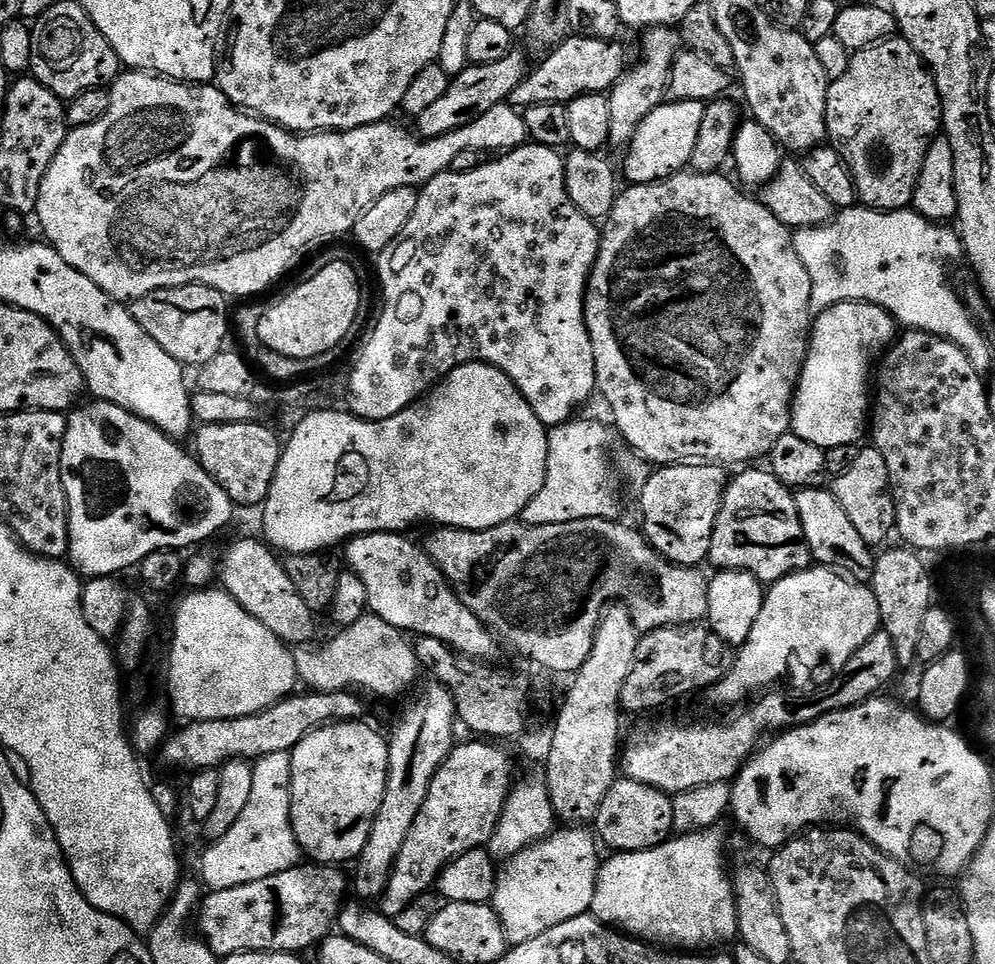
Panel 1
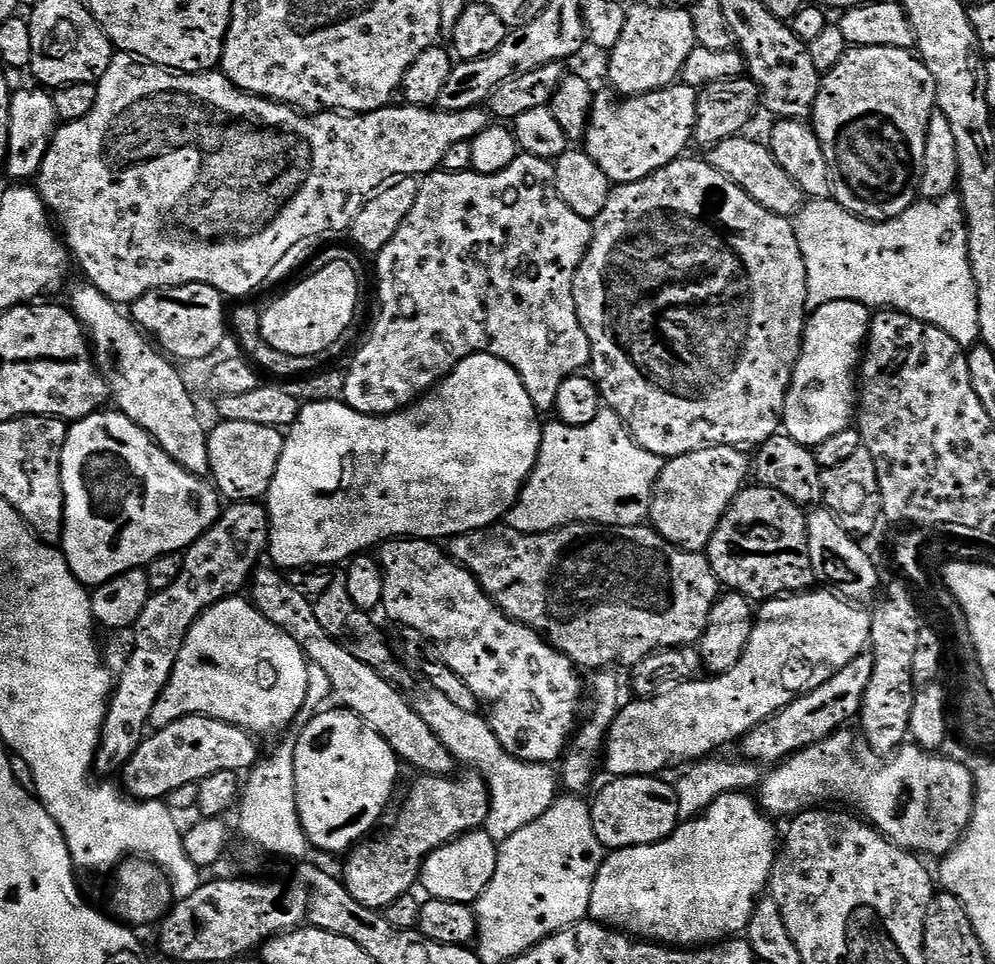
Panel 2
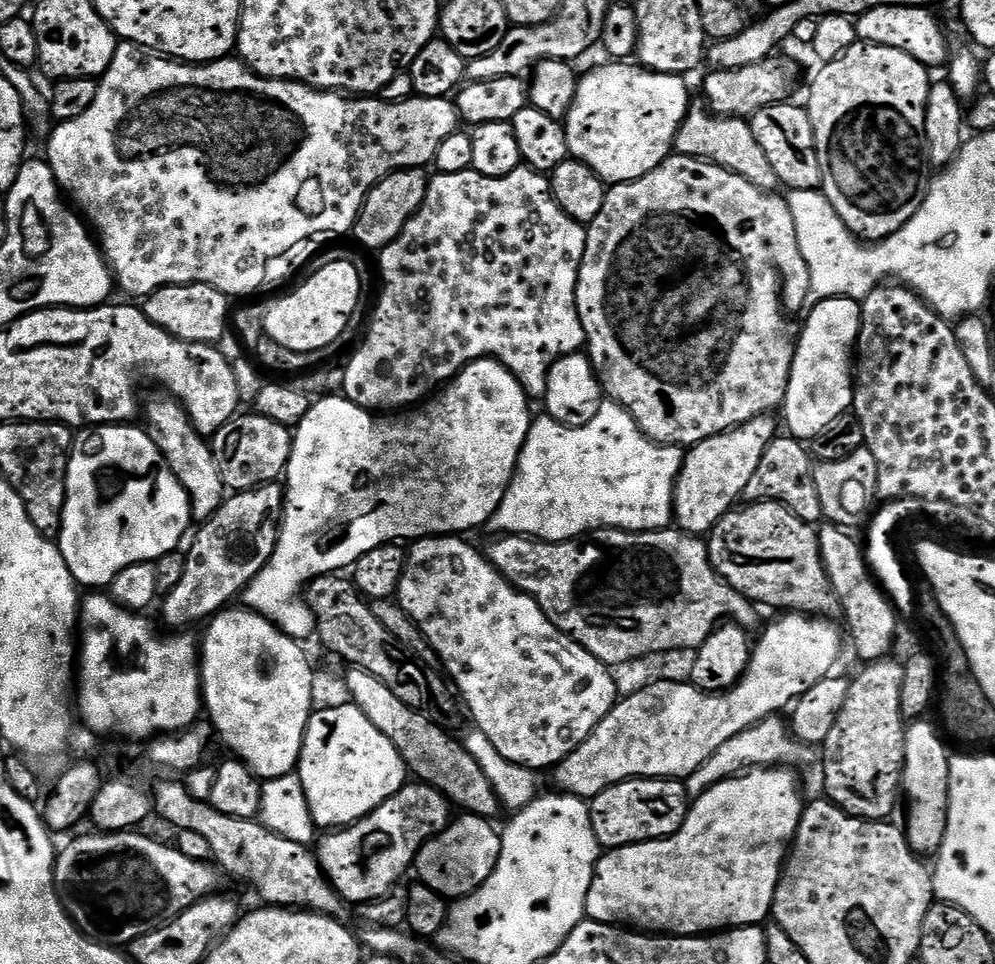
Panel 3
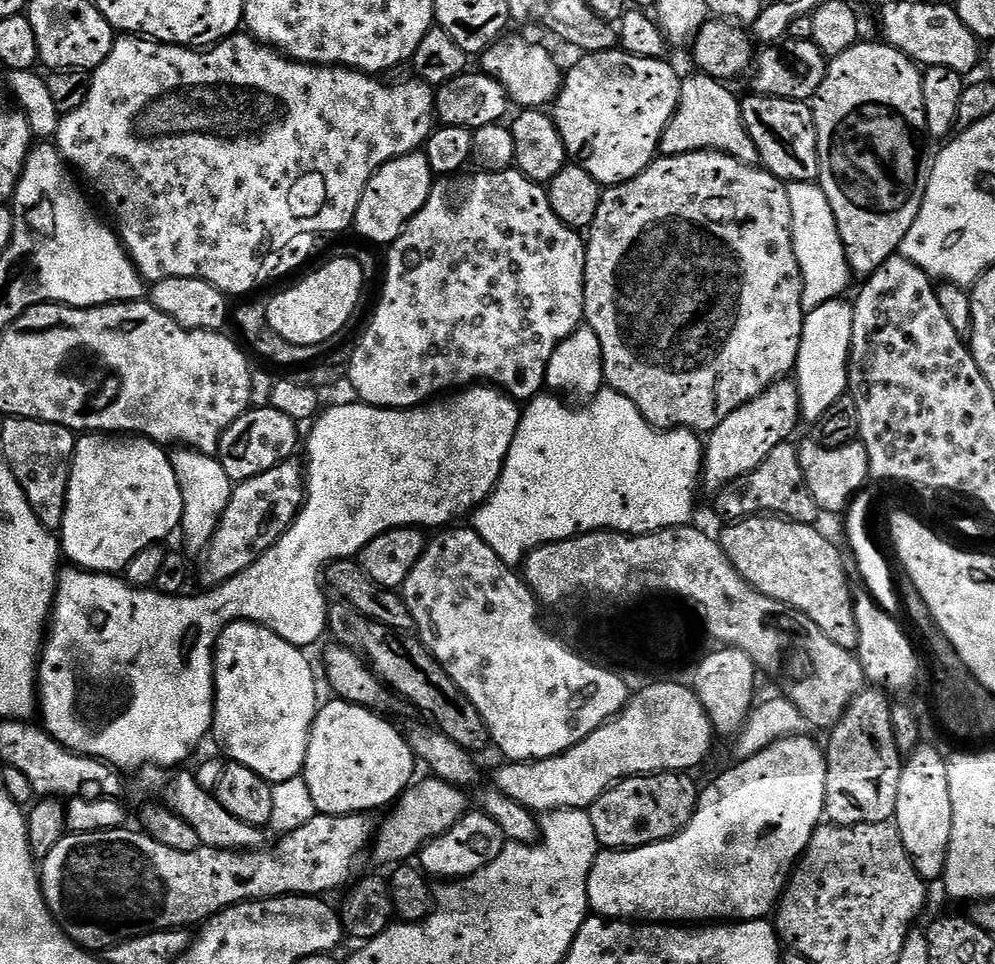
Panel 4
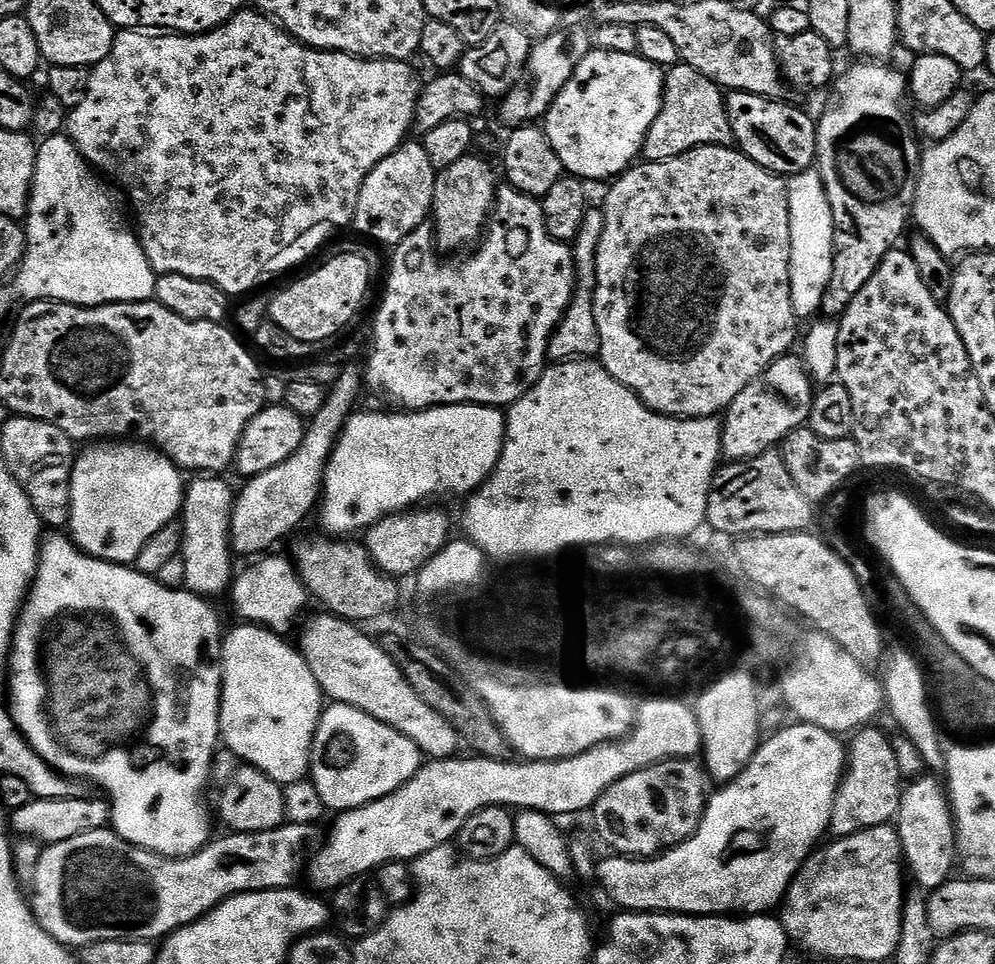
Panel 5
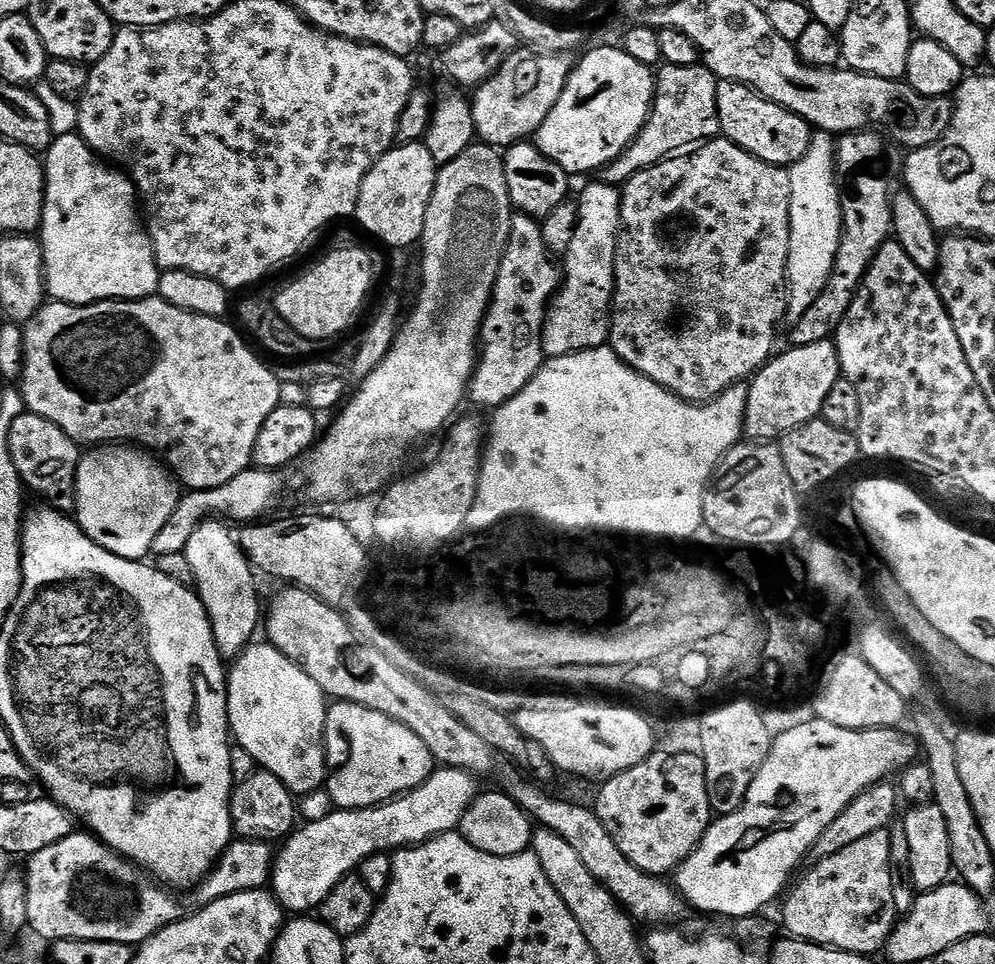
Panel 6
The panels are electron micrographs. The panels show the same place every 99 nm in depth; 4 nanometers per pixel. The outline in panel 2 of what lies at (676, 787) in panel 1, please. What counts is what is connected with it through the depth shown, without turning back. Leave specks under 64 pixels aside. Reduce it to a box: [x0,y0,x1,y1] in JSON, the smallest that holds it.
[742,654,874,766]

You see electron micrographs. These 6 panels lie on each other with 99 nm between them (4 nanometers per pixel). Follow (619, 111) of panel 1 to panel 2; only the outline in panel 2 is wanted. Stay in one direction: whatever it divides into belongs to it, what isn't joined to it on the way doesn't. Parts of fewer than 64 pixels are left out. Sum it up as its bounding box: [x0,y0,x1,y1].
[608,5,697,98]

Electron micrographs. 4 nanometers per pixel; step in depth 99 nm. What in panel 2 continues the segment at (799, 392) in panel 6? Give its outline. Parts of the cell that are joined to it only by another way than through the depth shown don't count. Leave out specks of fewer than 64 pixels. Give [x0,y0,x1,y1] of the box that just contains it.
[648,444,750,552]

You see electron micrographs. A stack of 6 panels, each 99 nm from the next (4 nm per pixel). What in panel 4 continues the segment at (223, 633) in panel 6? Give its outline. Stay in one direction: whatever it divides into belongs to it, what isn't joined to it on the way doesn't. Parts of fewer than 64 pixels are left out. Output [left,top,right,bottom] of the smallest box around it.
[170,446,234,553]

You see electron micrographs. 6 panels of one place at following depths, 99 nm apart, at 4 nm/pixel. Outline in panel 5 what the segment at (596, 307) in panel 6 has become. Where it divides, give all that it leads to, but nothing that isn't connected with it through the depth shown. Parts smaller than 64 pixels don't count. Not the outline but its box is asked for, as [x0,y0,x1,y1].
[548,207,604,362]

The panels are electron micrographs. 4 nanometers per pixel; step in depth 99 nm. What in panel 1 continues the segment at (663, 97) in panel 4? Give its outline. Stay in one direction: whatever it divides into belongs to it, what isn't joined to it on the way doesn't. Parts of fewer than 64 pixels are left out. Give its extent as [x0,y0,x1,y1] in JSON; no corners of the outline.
[622,100,705,185]

